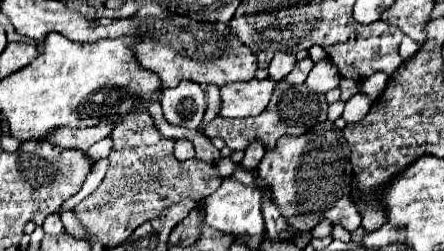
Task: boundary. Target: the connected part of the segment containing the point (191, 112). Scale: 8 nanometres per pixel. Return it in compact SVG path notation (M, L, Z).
M182 81L174 89L162 89L164 117L172 125L198 131L206 113L206 93L194 81Z

